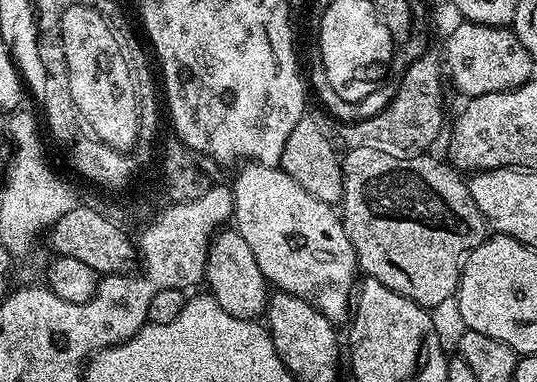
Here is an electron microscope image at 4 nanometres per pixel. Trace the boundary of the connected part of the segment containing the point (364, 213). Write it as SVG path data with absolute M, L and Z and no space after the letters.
M351 149L347 154L348 156L344 155L342 159L344 173L342 218L344 220L344 228L346 229L346 237L350 237L350 245L354 245L354 253L356 254L359 270L367 278L386 285L386 289L390 289L394 293L398 293L402 297L414 301L420 307L435 309L435 307L442 306L447 299L449 302L455 296L456 288L460 285L460 274L464 268L465 261L468 260L468 254L479 243L484 242L486 238L484 218L478 209L478 205L474 205L474 197L470 197L470 189L468 188L465 176L443 158L440 158L441 160L435 159L435 154L432 153L394 157L390 153L378 153L378 149Z

